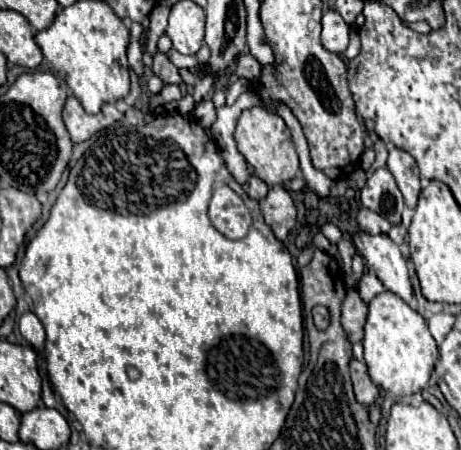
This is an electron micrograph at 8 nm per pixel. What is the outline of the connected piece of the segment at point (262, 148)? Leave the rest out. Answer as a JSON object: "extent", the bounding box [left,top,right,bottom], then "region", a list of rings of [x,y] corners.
{"extent":[235,107,299,185],"region":[[[265,107],[245,109],[237,121],[235,141],[237,141],[239,153],[255,169],[255,175],[267,185],[285,185],[297,175],[299,157],[291,139],[291,131],[287,129],[285,121],[279,115],[271,113],[269,109]]]}

